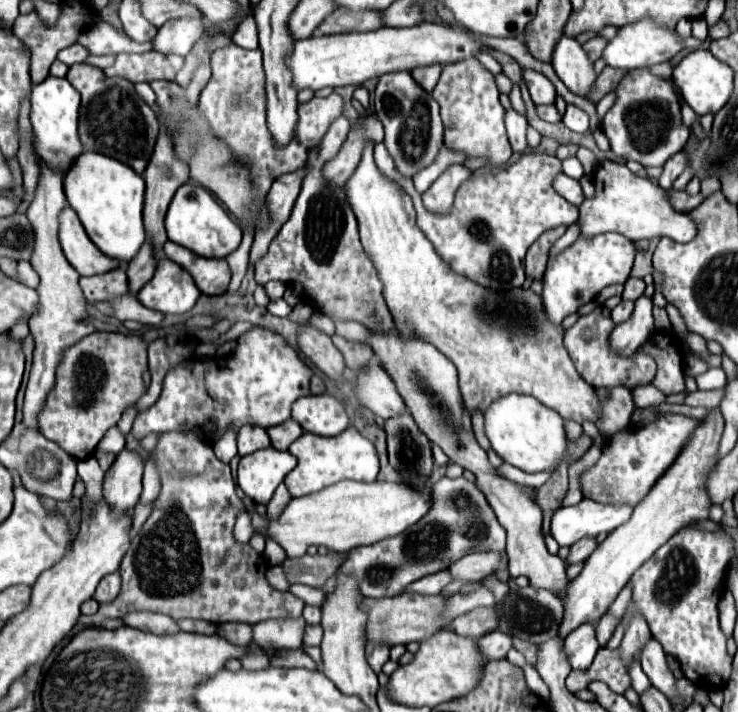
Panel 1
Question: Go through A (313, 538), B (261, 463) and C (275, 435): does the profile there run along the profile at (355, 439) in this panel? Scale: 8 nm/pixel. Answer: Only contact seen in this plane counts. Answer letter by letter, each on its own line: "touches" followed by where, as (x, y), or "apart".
A: touches (333, 484)
B: touches (295, 464)
C: touches (295, 439)

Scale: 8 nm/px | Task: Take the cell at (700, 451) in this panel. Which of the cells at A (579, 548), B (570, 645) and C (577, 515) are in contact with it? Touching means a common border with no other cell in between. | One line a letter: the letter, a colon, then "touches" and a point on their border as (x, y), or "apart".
A: touches (591, 552)
B: touches (577, 628)
C: touches (623, 523)

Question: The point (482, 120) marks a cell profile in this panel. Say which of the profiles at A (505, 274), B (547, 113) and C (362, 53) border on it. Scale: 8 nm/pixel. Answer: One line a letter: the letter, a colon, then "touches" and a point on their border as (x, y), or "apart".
A: touches (499, 168)
B: apart
C: touches (458, 60)

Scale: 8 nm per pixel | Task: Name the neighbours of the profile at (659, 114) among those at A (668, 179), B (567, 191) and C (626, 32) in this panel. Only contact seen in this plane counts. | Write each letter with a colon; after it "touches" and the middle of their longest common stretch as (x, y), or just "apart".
A: touches (671, 156)
B: apart
C: touches (637, 67)

